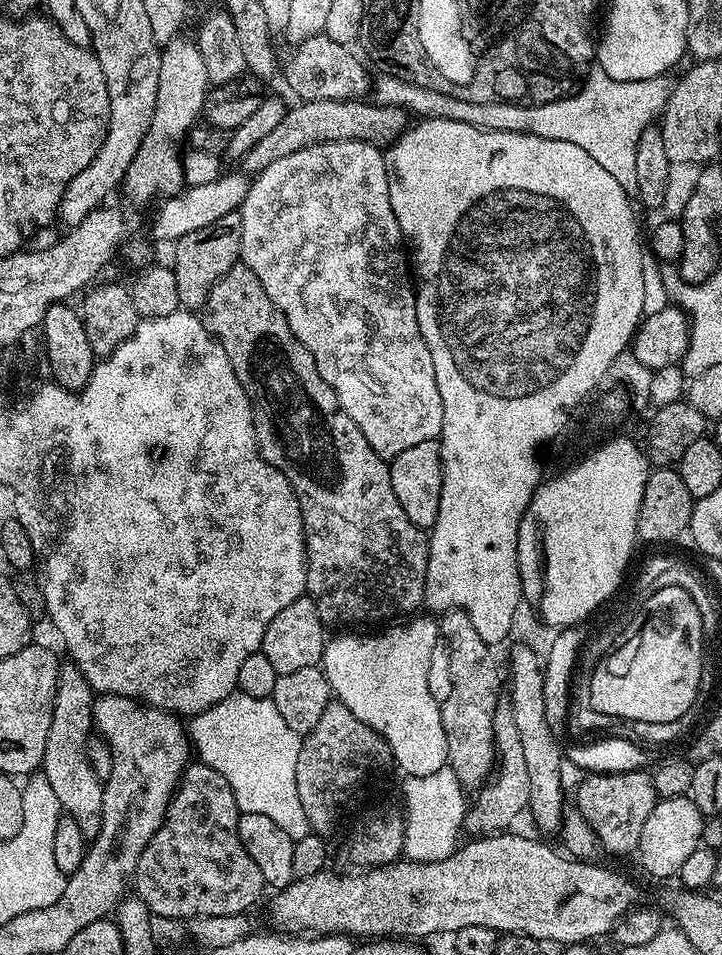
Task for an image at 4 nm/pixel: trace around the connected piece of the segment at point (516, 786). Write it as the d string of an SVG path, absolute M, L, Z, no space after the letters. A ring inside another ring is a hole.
M501 698L496 701L496 709L494 710L494 746L496 747L494 775L491 777L490 782L485 783L484 787L475 793L476 801L474 801L473 804L471 801L471 803L467 805L464 813L463 831L472 838L494 836L501 832L509 831L509 829L513 827L512 823L514 823L520 815L525 815L528 807L530 781L528 771L526 770L525 752L522 751L522 742L518 735L518 725L514 723L514 710L506 698Z

